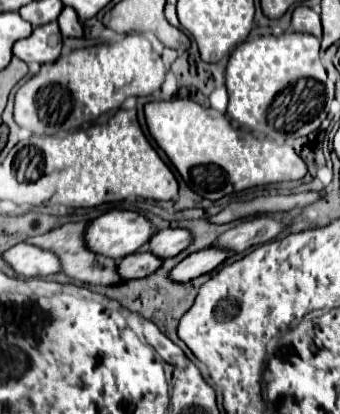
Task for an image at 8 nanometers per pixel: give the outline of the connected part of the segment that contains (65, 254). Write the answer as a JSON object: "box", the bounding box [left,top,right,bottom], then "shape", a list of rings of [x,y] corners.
{"box":[27,221,119,285],"shape":[[[85,221],[65,223],[65,225],[57,227],[57,229],[51,229],[51,231],[45,233],[45,235],[29,237],[27,243],[37,245],[37,247],[41,247],[41,249],[51,251],[53,255],[57,255],[57,257],[59,257],[59,265],[61,265],[61,273],[65,273],[65,275],[71,277],[71,279],[83,281],[83,283],[87,283],[87,285],[115,285],[115,283],[119,283],[119,275],[115,273],[115,259],[109,259],[109,257],[91,253],[91,251],[85,247],[85,241],[83,241],[85,227],[87,227]]]}

